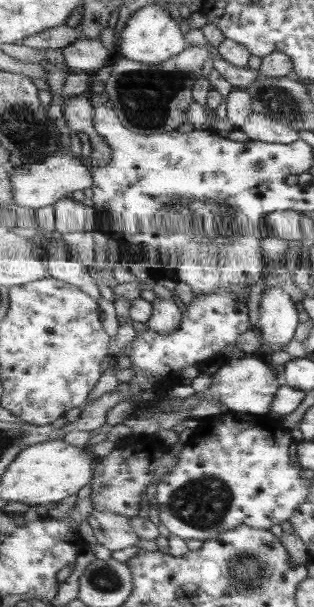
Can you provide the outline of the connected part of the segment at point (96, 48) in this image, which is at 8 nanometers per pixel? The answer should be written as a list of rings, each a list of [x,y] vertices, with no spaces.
[[[83,39],[62,48],[64,62],[72,69],[94,73],[109,65],[109,49],[100,39]]]

